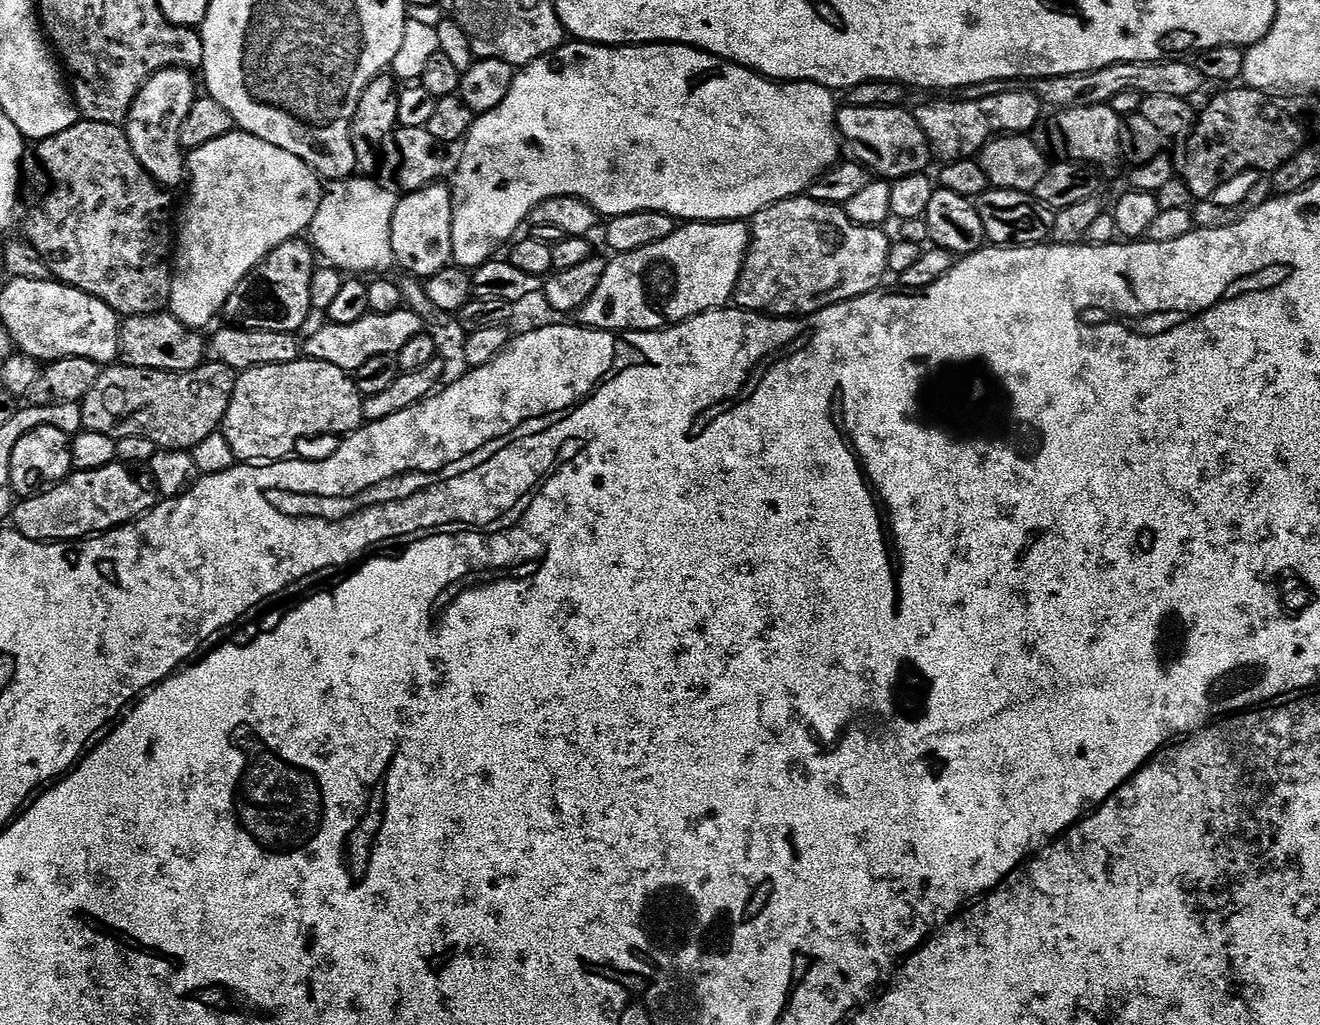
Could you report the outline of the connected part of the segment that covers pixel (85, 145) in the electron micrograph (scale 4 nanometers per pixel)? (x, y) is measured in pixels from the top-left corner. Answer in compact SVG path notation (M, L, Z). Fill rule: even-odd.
M77 119L70 130L62 130L50 138L39 141L35 145L36 160L40 163L40 176L48 185L44 193L36 200L36 205L28 212L28 240L33 252L44 262L44 267L55 279L71 288L82 290L102 302L106 302L121 318L130 316L149 316L152 312L161 311L172 299L172 273L174 271L174 228L168 225L168 207L172 200L167 191L153 180L152 175L138 162L134 150L128 141L127 131L119 124L94 122L93 120Z

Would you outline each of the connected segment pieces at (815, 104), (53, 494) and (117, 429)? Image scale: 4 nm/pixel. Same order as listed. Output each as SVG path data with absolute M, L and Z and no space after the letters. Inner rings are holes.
M565 42L549 56L523 65L522 70L513 75L506 98L502 98L502 102L494 106L494 110L479 113L473 119L468 135L462 141L464 153L459 153L455 173L450 180L453 261L465 270L479 268L481 264L493 259L499 253L496 251L504 243L507 245L517 235L515 232L519 230L520 223L523 220L525 223L531 217L534 206L546 202L546 198L555 196L576 196L604 218L635 212L661 212L677 222L751 221L753 216L757 216L770 205L807 193L812 185L837 163L836 155L839 154L840 148L842 152L842 144L838 139L836 126L838 103L836 104L832 96L835 96L833 89L823 88L821 84L811 84L805 80L769 80L750 68L733 64L731 60L721 60L719 56L712 56L699 48L689 48L687 44L609 46Z
M117 462L89 472L73 471L58 486L21 499L11 509L10 524L26 538L41 542L75 542L121 528L155 508L157 493L147 479L139 480L131 467Z
M205 362L189 372L155 372L145 368L116 367L105 367L94 382L90 394L86 394L86 398L80 401L83 431L106 434L115 441L127 436L141 436L154 442L157 449L190 450L198 446L202 438L210 438L210 434L217 432L224 423L224 415L232 401L238 379L237 373L230 366L215 362Z

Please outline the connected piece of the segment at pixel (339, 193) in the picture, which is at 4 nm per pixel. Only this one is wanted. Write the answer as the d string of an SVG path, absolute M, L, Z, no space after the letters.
M372 178L356 179L334 180L323 189L318 214L312 219L310 243L321 257L324 255L328 259L325 261L331 267L339 268L341 273L376 274L393 259L392 215L398 196L391 187L383 188Z

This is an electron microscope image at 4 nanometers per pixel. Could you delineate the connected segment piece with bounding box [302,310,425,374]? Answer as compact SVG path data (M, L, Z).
M401 310L394 314L381 316L367 315L353 324L325 323L325 328L320 328L307 341L302 344L302 352L307 359L330 362L349 374L355 374L362 362L370 362L375 356L391 356L402 350L410 338L421 335L425 331L418 315L409 310Z

